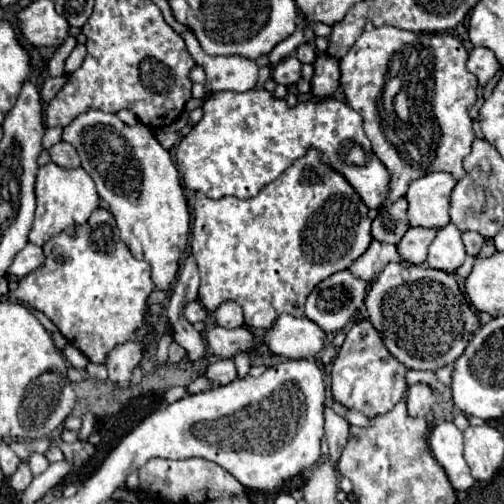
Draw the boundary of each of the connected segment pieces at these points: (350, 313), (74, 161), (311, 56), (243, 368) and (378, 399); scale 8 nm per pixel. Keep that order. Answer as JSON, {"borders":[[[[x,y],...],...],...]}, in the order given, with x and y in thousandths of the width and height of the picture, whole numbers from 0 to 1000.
{"borders":[[[[690,536],[667,540],[639,556],[607,595],[607,631],[627,639],[643,659],[679,655],[722,603],[730,563],[702,552]]],[[[115,282],[107,286],[103,294],[91,298],[99,317],[123,333],[155,333],[159,329],[159,317],[155,317],[155,306],[151,298],[143,294],[143,286],[135,282]]],[[[611,83],[595,87],[595,91],[587,95],[587,115],[591,115],[599,127],[619,127],[619,123],[627,119],[627,99],[623,99],[623,91],[611,87]]],[[[476,698],[464,706],[464,718],[468,718],[468,730],[472,730],[472,746],[484,750],[496,734],[496,702],[492,698]]],[[[710,635],[690,655],[687,675],[659,718],[663,794],[687,810],[714,813],[730,829],[774,817],[806,786],[806,738],[810,730],[802,730],[802,722],[794,722],[770,690],[762,690],[762,679],[738,643],[730,635]]]]}

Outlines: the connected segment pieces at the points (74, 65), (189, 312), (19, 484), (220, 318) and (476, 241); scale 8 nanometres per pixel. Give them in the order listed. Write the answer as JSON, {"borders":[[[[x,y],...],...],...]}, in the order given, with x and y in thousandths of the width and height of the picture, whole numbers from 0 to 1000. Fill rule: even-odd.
{"borders":[[[[155,87],[155,91],[143,99],[139,115],[131,119],[131,143],[155,139],[155,135],[163,131],[163,123],[167,123],[167,111],[171,111],[171,91],[167,91],[167,87]]],[[[383,597],[373,601],[365,613],[367,631],[379,641],[385,643],[393,637],[405,637],[411,629],[411,617],[393,597]],[[375,603],[375,605],[373,605]]],[[[40,917],[36,933],[32,933],[28,944],[20,948],[20,964],[24,964],[32,976],[44,980],[44,976],[60,964],[60,956],[63,956],[63,937],[60,937],[60,929],[52,925],[52,917]]],[[[444,599],[429,611],[425,619],[429,643],[444,651],[476,651],[484,643],[484,623],[480,611],[468,599]]],[[[921,460],[917,476],[925,488],[925,504],[933,504],[933,508],[944,508],[960,484],[960,472],[948,460]]]]}

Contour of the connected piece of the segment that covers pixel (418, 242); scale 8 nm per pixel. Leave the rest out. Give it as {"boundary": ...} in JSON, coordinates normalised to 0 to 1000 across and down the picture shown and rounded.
{"boundary":[[[810,452],[790,484],[794,508],[810,524],[837,524],[845,516],[845,496],[865,472],[869,452]]]}

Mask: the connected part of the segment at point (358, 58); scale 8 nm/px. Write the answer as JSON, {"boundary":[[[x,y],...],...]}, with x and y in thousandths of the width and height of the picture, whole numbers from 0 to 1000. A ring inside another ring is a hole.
{"boundary":[[[726,48],[718,71],[702,83],[683,115],[675,115],[675,167],[694,214],[722,234],[722,262],[738,278],[738,298],[774,337],[774,389],[762,409],[798,393],[810,365],[853,341],[893,341],[905,357],[921,349],[917,317],[940,282],[933,214],[944,202],[944,151],[925,139],[929,103],[913,79],[865,63],[810,63],[782,52],[746,56]]]}

